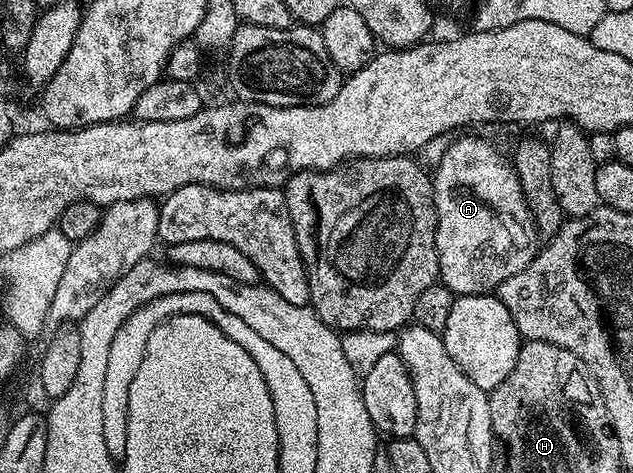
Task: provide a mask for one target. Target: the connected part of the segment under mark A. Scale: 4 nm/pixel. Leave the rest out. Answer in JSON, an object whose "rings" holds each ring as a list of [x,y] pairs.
{"rings":[[[459,138],[439,158],[439,167],[433,170],[433,189],[435,191],[435,215],[437,216],[437,228],[435,229],[435,243],[437,244],[437,260],[439,261],[439,278],[442,285],[447,286],[455,295],[461,294],[485,294],[494,291],[502,282],[508,282],[517,272],[521,272],[537,253],[535,238],[535,218],[523,197],[523,189],[519,183],[519,176],[515,173],[515,167],[510,161],[503,162],[503,158],[483,138]]]}

